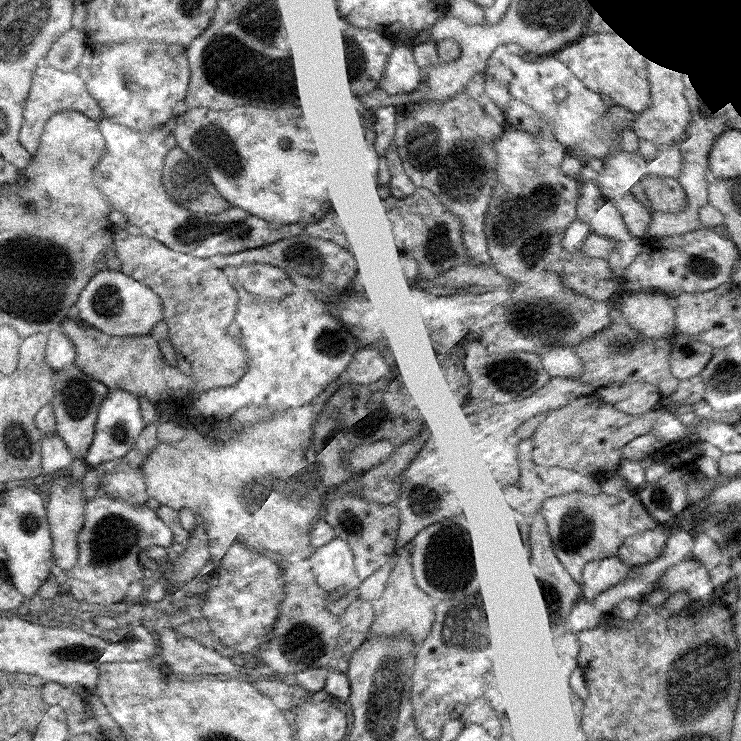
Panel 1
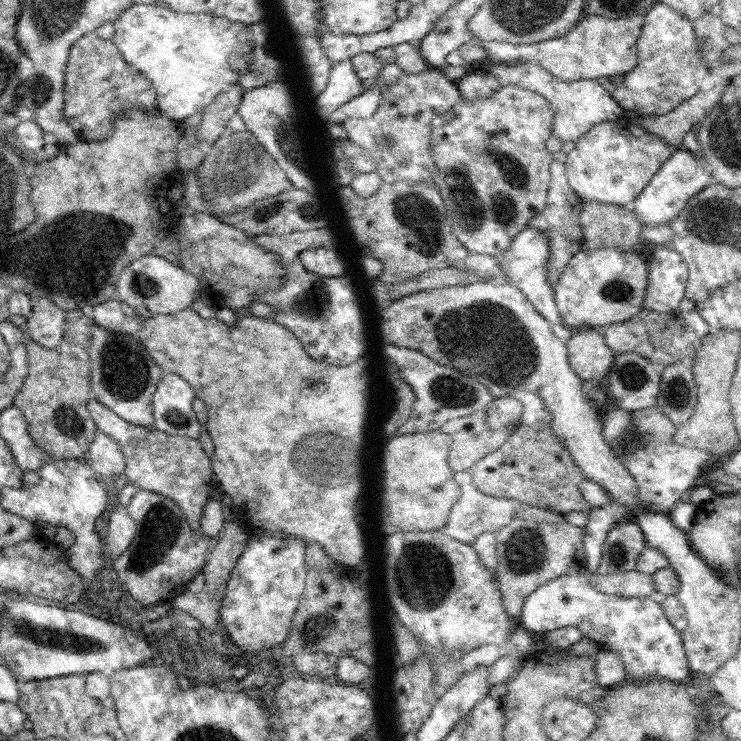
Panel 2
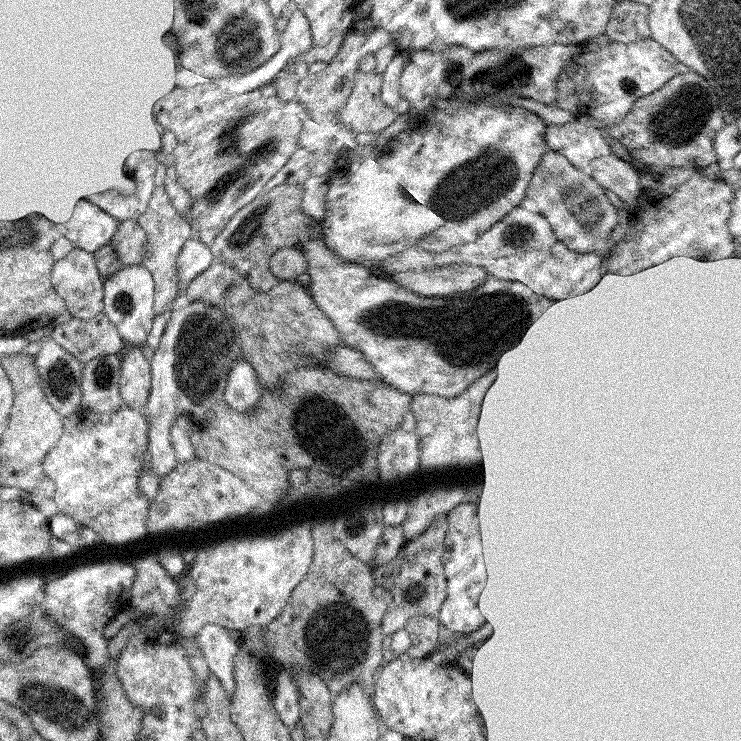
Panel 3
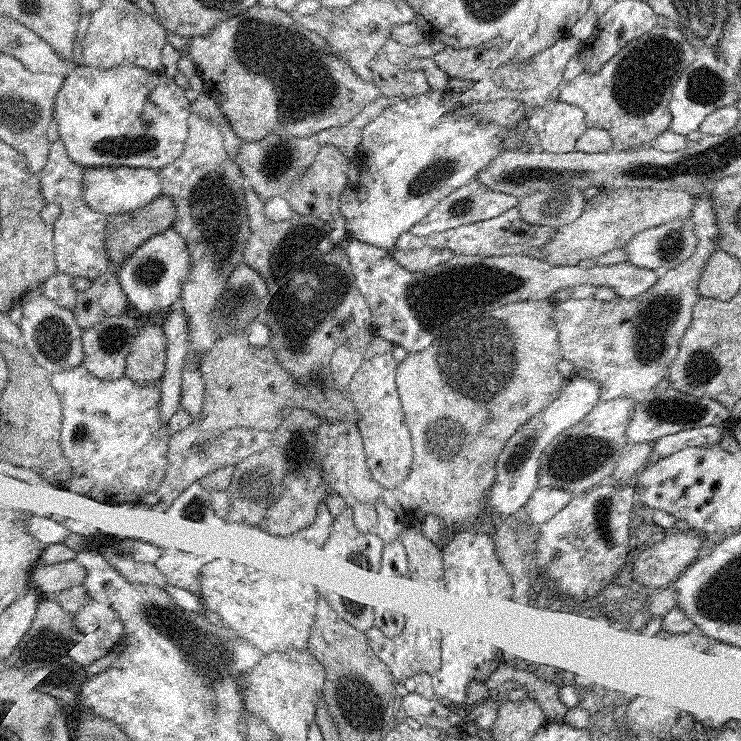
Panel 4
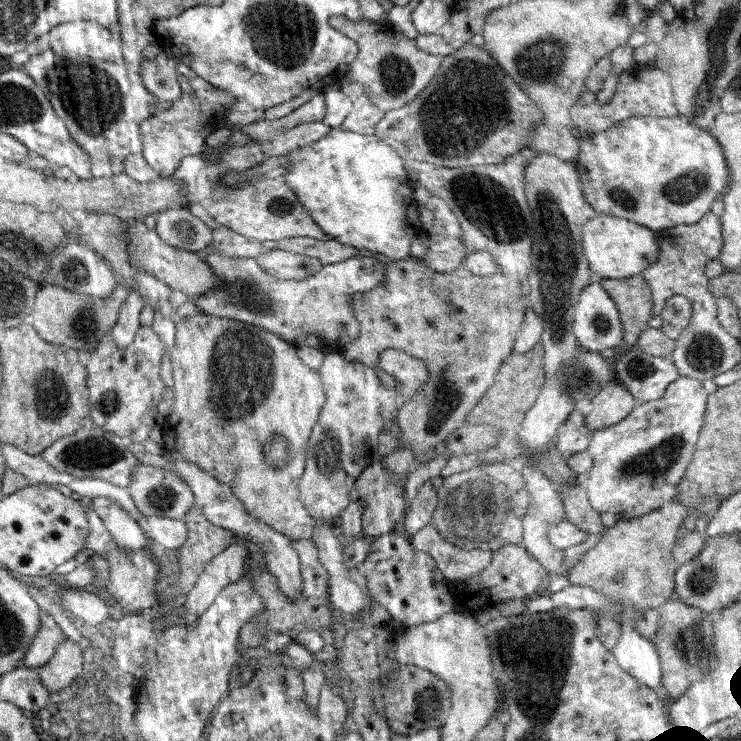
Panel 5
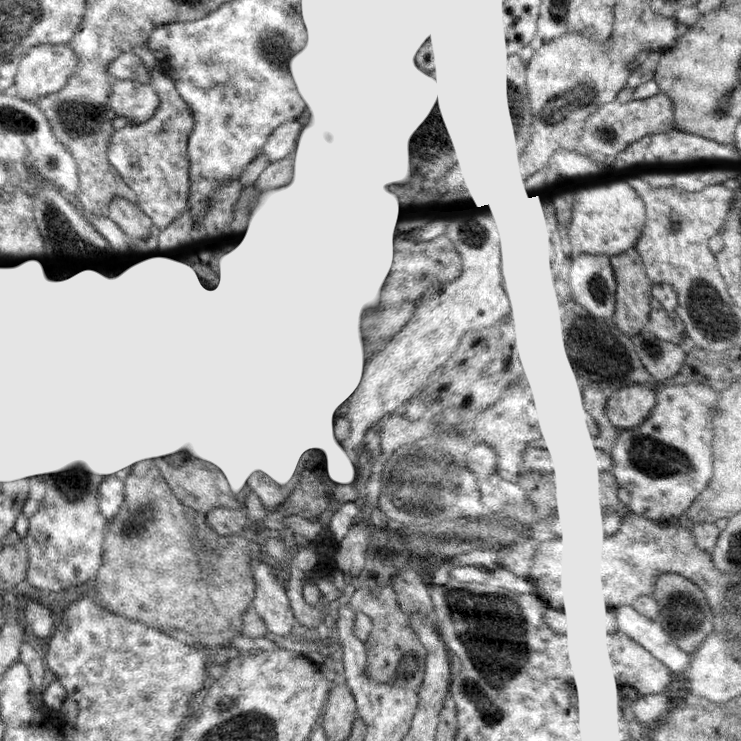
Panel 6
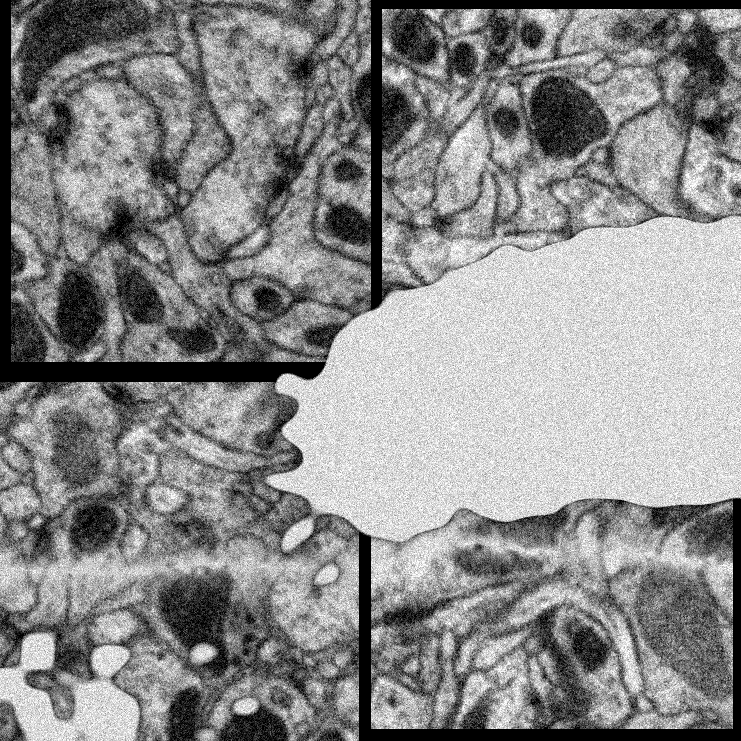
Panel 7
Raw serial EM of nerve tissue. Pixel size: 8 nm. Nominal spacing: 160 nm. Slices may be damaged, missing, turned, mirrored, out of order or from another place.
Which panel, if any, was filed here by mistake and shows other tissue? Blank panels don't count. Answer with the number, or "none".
none

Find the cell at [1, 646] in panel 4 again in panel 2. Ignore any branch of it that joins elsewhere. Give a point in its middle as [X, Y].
[716, 612]

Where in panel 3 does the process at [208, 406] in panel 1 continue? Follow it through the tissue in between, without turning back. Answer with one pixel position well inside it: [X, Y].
[436, 347]

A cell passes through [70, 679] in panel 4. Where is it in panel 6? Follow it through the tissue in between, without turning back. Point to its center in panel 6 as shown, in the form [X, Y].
[685, 613]

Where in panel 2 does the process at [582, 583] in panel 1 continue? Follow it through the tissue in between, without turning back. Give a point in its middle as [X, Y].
[635, 626]

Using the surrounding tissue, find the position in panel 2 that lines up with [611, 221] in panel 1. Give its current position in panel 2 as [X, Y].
[548, 234]

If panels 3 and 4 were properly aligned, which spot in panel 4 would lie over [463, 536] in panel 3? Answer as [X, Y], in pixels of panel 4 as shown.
[457, 570]

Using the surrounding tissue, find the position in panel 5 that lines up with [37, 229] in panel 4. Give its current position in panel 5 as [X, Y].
[725, 276]

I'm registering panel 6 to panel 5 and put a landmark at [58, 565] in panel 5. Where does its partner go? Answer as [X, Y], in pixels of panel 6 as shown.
[3, 542]

